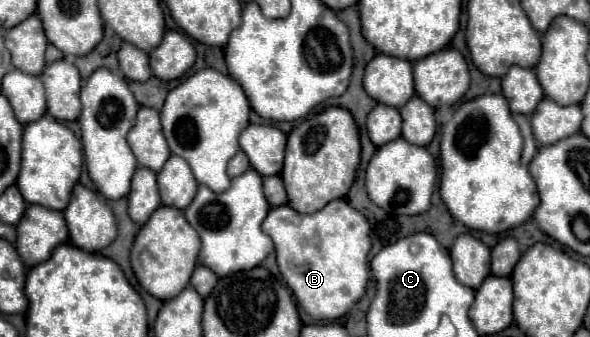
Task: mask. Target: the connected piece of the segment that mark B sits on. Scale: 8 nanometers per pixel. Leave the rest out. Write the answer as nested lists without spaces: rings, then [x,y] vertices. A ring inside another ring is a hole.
[[[343,198],[329,202],[315,214],[299,214],[289,204],[269,210],[263,224],[275,242],[277,266],[301,308],[315,320],[337,320],[359,302],[367,290],[371,226],[367,218]]]

